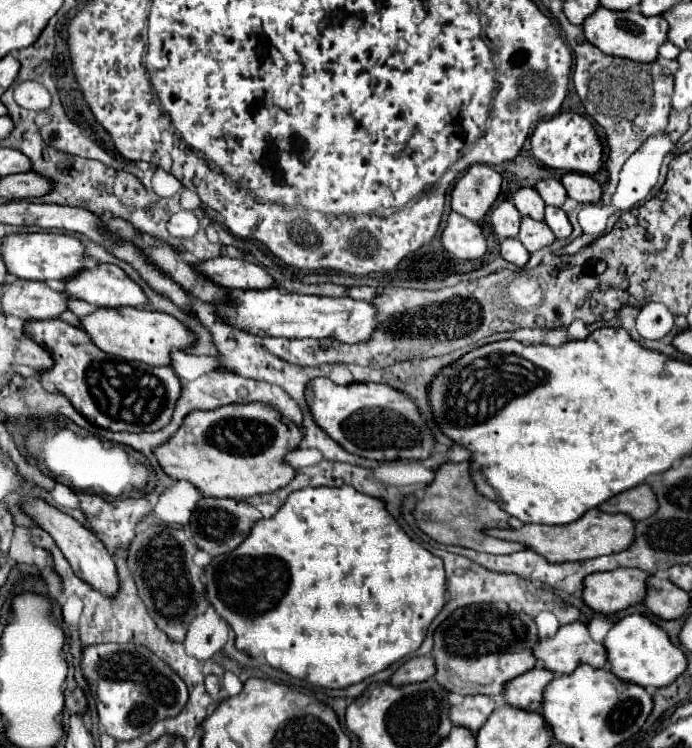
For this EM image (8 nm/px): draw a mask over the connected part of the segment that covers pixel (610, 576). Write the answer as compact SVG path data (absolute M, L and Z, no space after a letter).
M640 568L598 572L586 576L582 598L592 610L600 614L614 614L644 600L648 578L650 574Z

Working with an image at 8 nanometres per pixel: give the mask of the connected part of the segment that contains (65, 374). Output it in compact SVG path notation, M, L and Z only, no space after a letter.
M54 318L54 320L36 320L30 322L24 332L38 342L42 348L46 348L50 352L50 356L54 358L54 368L48 374L40 374L44 382L52 382L60 392L66 394L66 398L72 402L72 406L86 416L88 422L92 422L98 428L106 428L112 432L156 432L162 430L166 424L170 424L176 402L180 398L180 380L178 376L172 372L172 368L156 368L156 366L148 366L136 360L124 360L102 352L100 348L96 348L96 344L90 340L90 336L76 326L70 326L68 322Z

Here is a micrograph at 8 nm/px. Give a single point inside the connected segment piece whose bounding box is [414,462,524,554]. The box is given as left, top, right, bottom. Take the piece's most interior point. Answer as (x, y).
(451, 511)

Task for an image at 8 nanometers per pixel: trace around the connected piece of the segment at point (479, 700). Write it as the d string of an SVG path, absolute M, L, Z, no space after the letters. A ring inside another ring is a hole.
M480 694L478 696L464 696L460 704L452 706L450 716L456 726L466 726L466 728L478 732L494 708L496 708L496 704L490 696L480 696Z

